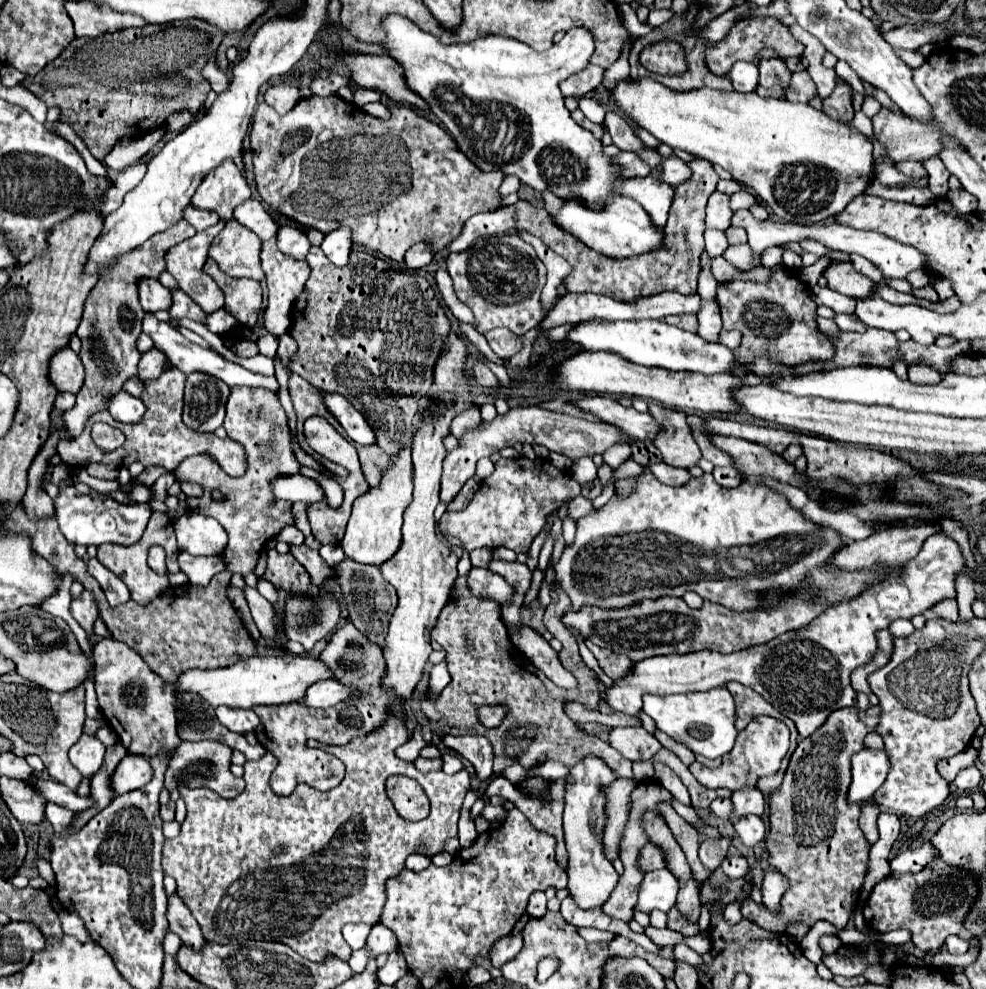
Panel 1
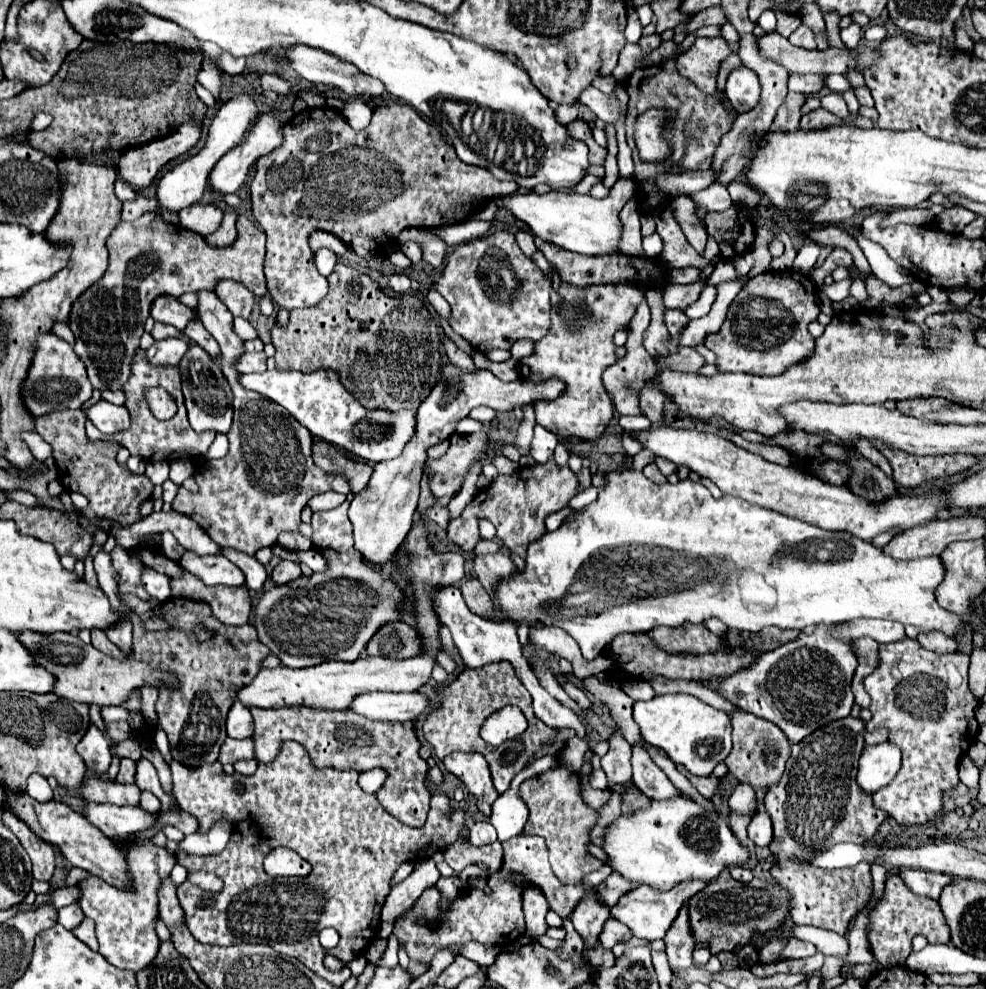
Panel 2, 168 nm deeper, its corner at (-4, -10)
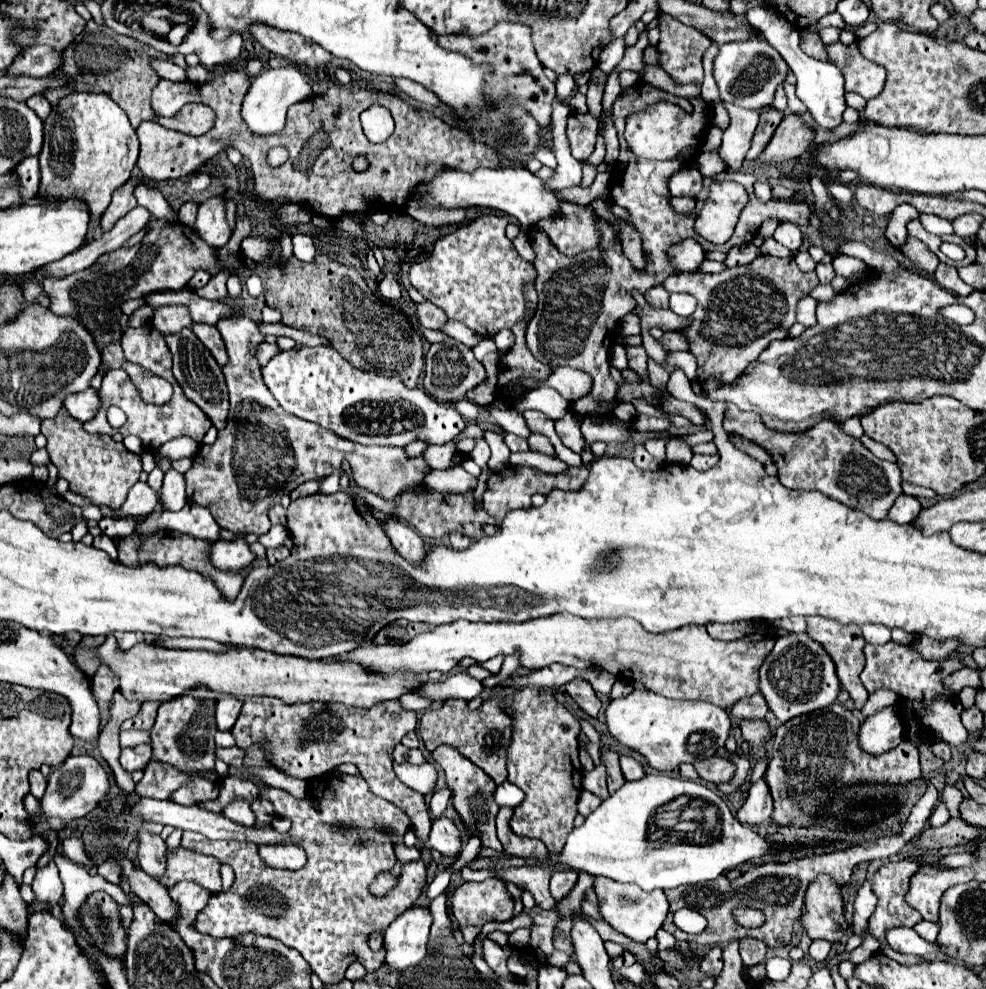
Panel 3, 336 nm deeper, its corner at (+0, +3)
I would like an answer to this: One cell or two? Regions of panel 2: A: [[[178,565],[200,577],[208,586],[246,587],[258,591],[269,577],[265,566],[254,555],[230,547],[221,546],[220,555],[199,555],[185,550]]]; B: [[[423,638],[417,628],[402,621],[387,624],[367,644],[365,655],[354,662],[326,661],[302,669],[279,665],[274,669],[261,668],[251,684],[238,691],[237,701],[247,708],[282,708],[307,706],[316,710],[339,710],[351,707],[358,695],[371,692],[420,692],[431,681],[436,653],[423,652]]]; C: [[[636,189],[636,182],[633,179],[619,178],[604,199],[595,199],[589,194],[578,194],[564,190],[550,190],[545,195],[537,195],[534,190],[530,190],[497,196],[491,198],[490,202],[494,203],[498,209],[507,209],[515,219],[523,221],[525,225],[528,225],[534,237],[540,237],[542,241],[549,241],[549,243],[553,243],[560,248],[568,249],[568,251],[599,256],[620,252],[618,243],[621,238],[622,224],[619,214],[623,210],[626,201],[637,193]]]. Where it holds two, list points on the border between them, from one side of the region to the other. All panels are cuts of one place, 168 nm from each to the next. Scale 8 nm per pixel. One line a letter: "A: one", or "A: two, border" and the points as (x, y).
A: two, border (221, 554), (228, 558), (242, 572), (245, 578), (245, 586)
B: two, border (421, 649), (415, 656), (407, 658), (391, 659), (384, 656), (365, 655)
C: one

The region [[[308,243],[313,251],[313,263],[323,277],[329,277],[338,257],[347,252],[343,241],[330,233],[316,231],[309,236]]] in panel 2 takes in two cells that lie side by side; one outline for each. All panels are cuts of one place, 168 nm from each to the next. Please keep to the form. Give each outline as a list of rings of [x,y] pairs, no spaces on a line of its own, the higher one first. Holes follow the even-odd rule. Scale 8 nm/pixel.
[[[316,231],[309,237],[308,243],[313,252],[317,249],[326,248],[333,251],[337,257],[343,256],[347,252],[347,248],[345,244],[343,244],[343,241],[330,233],[326,233],[326,231]]]
[[[317,249],[313,252],[313,263],[323,277],[329,277],[335,264],[338,263],[338,257],[330,249]]]

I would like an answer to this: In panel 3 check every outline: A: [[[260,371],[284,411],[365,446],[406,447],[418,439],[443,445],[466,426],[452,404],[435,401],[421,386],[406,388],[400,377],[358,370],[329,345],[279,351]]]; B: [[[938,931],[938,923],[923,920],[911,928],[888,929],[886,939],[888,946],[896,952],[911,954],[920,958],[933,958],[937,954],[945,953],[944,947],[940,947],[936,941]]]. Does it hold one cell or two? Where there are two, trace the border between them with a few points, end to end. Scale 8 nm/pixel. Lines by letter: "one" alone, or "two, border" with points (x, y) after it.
A: one
B: two, border (912, 928), (925, 939), (935, 941)

